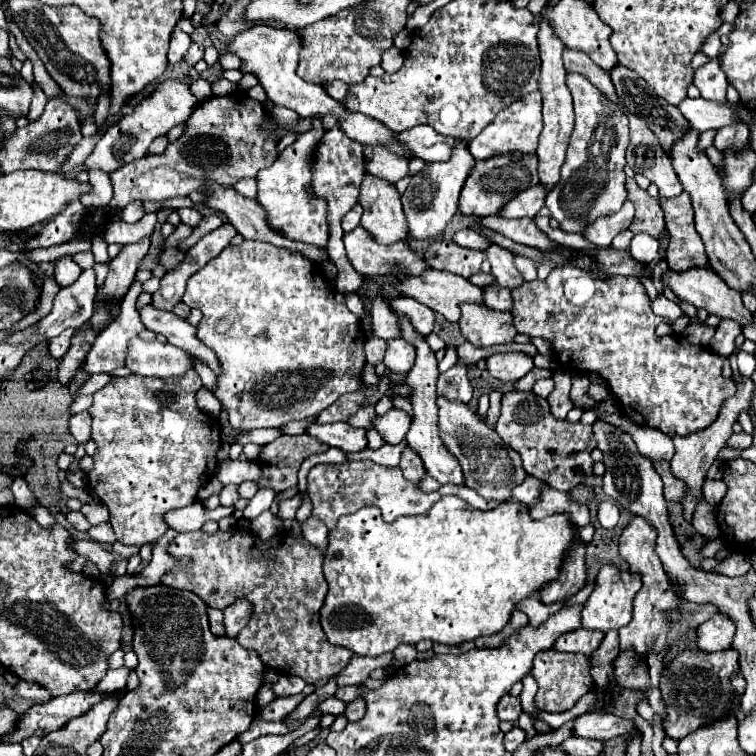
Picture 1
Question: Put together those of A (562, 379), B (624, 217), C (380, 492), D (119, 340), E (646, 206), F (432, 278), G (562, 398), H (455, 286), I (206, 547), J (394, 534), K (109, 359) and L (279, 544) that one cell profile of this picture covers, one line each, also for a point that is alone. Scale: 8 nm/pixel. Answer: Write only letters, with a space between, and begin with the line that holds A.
A G
B
C
D K
E
F H
I L
J

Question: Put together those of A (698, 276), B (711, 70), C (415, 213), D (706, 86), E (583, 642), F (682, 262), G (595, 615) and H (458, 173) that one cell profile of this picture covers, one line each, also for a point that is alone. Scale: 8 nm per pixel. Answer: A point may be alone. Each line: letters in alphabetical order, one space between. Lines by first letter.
A
B D
C H
E
F
G

